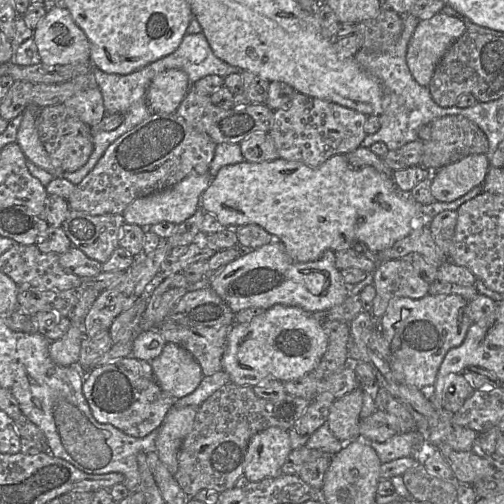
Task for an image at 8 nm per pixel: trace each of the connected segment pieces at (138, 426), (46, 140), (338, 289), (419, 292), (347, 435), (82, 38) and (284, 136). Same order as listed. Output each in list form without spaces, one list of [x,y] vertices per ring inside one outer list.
[[[133,357],[124,358],[112,364],[94,367],[85,376],[83,394],[97,422],[110,424],[135,438],[144,438],[159,428],[176,401],[176,399],[161,389],[154,376],[151,363]]]
[[[63,104],[42,107],[36,126],[50,158],[64,172],[74,172],[87,163],[94,149],[93,135],[91,127],[81,121],[74,109]]]
[[[273,240],[260,248],[244,250],[242,255],[227,264],[221,273],[209,282],[208,286],[234,313],[249,307],[267,310],[276,304],[297,306],[310,313],[328,310],[342,304],[350,295],[350,287],[344,282],[340,270],[336,267],[334,252],[326,250],[318,260],[298,262],[287,253],[281,242]]]
[[[409,256],[384,260],[373,272],[376,295],[371,313],[380,318],[389,302],[400,297],[420,299],[428,294],[429,283],[416,272]]]
[[[361,387],[333,402],[327,424],[333,435],[340,441],[347,443],[355,439],[361,439],[359,423],[362,404],[363,390]]]
[[[57,5],[47,10],[32,36],[41,63],[68,65],[90,62],[90,42],[75,23],[69,10]]]
[[[296,93],[287,104],[287,108],[279,108],[274,111],[267,133],[272,137],[280,158],[302,162],[308,166],[319,166],[333,155],[345,155],[361,146],[363,139],[367,135],[364,131],[366,119],[365,114],[356,110],[304,93]]]

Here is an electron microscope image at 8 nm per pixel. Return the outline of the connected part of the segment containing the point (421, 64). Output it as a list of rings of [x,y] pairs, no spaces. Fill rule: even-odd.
[[[442,12],[418,22],[406,53],[407,66],[418,84],[428,86],[438,62],[466,30],[462,20]]]

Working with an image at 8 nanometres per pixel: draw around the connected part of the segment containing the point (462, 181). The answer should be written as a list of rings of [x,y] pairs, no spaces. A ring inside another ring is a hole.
[[[472,154],[437,169],[433,174],[428,172],[428,179],[431,180],[431,194],[439,202],[454,201],[471,191],[474,187],[481,186],[489,167],[490,163],[487,154]]]

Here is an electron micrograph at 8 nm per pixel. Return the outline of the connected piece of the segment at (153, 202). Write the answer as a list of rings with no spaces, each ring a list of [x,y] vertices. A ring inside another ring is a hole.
[[[208,172],[204,174],[191,174],[170,188],[135,199],[122,213],[123,218],[126,223],[136,224],[142,228],[149,228],[163,221],[179,225],[201,207],[201,195],[208,188],[211,180],[212,177]]]

